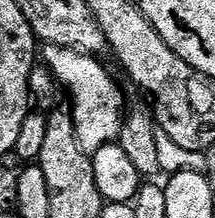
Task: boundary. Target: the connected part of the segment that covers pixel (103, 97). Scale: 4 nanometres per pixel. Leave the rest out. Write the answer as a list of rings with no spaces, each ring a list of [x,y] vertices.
[[[49,44],[40,48],[39,57],[58,84],[69,91],[73,105],[70,105],[69,111],[73,116],[77,140],[85,154],[92,155],[114,142],[120,136],[125,100],[123,101],[116,83],[100,64],[101,61],[94,56],[86,56],[66,47]]]

